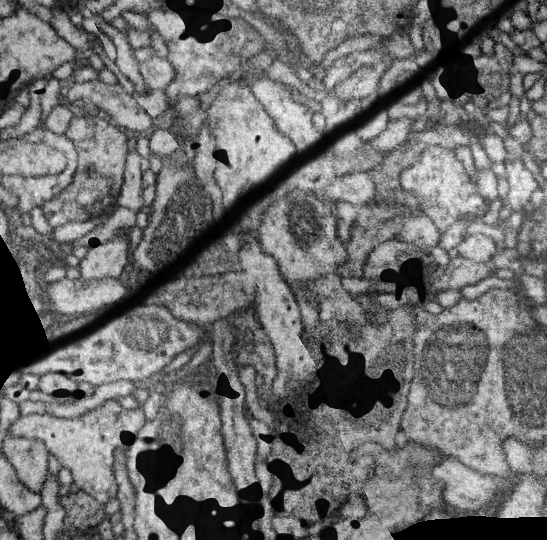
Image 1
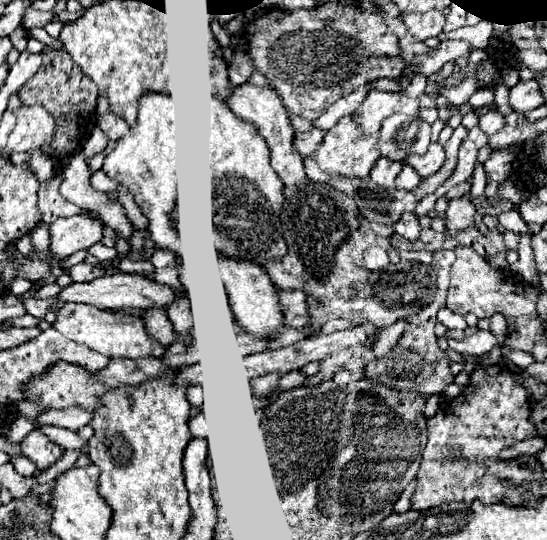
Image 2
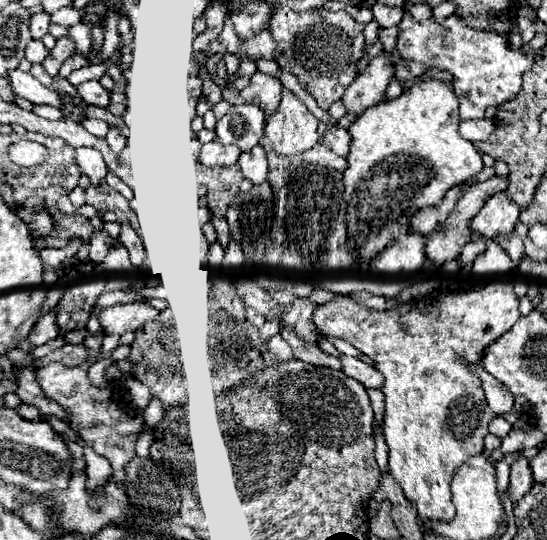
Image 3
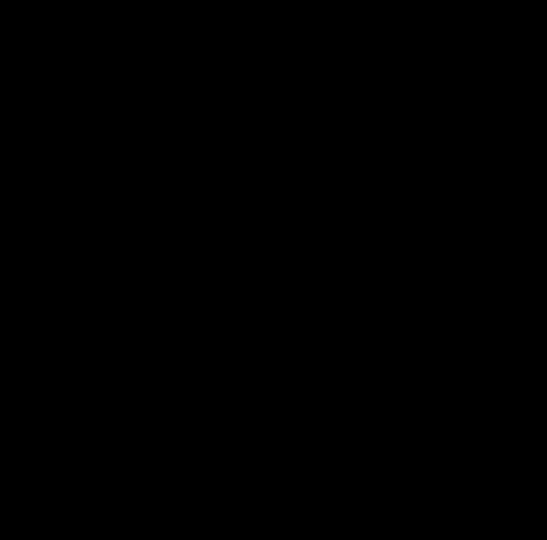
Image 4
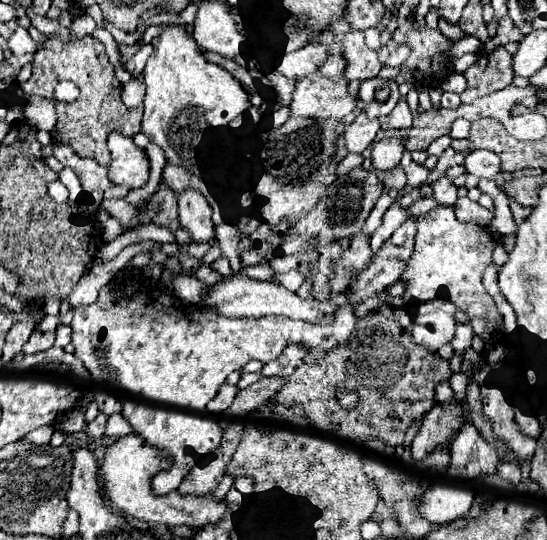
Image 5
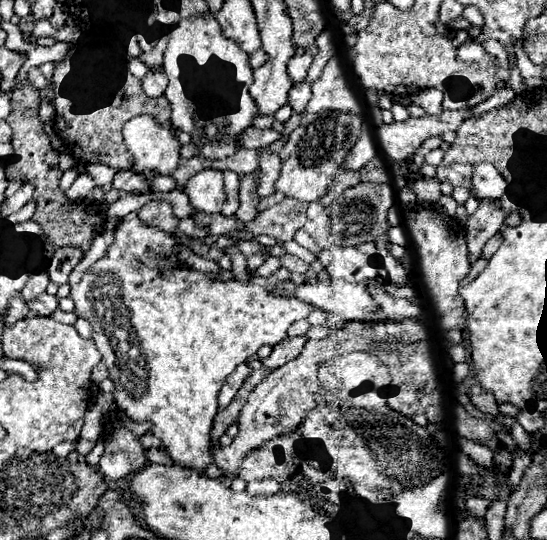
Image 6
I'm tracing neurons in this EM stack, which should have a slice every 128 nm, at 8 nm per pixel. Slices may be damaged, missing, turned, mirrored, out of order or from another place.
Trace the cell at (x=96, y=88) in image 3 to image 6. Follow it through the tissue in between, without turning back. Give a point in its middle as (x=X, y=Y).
(x=468, y=51)

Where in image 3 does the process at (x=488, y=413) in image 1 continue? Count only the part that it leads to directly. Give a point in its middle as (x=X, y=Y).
(x=103, y=419)

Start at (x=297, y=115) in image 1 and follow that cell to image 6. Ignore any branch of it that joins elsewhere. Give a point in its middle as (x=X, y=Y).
(x=236, y=17)

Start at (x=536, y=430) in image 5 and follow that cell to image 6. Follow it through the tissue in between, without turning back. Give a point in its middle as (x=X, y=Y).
(x=483, y=400)

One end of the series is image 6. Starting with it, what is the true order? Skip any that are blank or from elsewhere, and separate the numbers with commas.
6, 5, 3, 2, 1

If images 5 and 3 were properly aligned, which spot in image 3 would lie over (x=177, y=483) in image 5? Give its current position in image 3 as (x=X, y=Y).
(x=419, y=497)

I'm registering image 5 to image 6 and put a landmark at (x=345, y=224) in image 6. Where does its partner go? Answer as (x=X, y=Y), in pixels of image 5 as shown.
(x=333, y=225)

